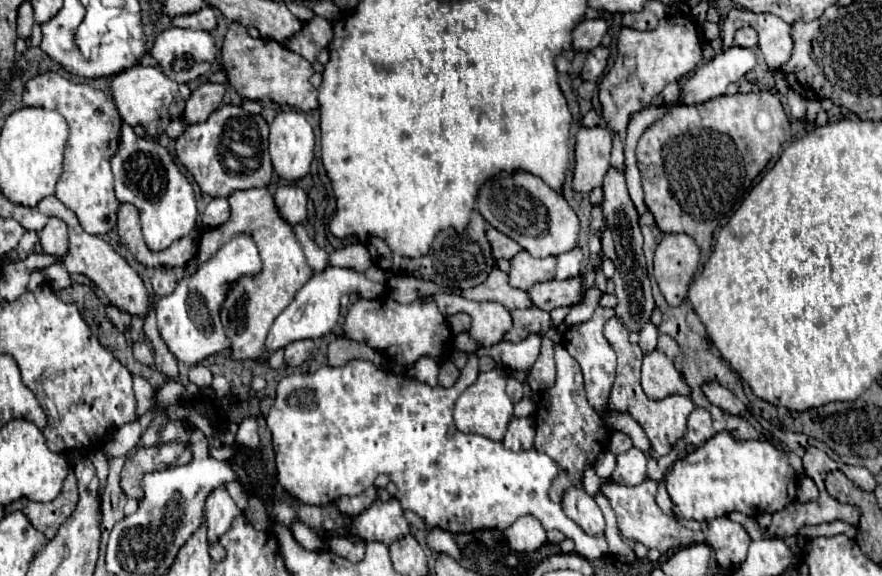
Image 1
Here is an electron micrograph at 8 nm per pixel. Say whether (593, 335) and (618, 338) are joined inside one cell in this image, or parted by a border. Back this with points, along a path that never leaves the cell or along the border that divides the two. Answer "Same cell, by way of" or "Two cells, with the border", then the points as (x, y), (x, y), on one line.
Two cells, with the border (611, 392), (616, 379), (617, 360), (615, 351), (613, 351), (607, 338), (603, 335), (603, 327), (608, 320), (611, 320), (611, 317), (616, 316)

